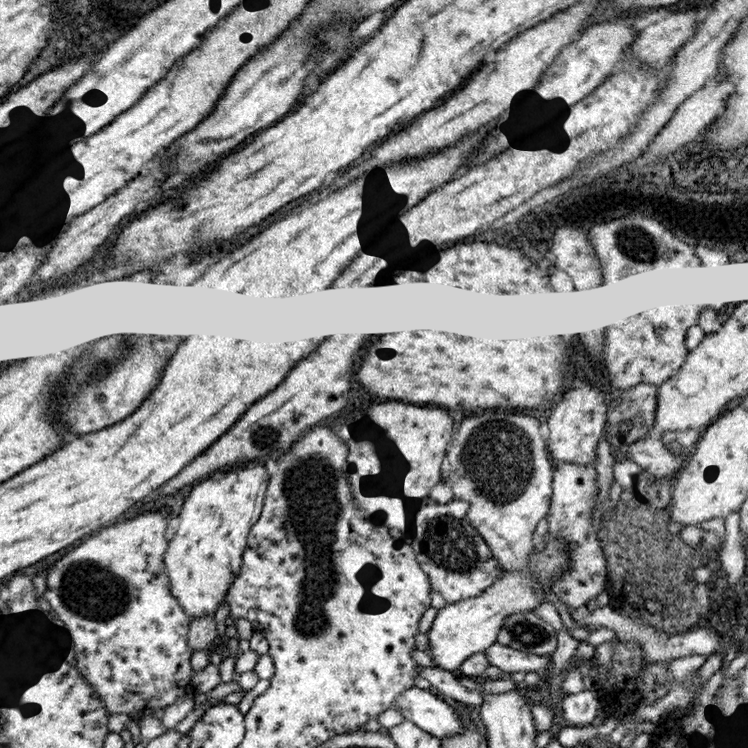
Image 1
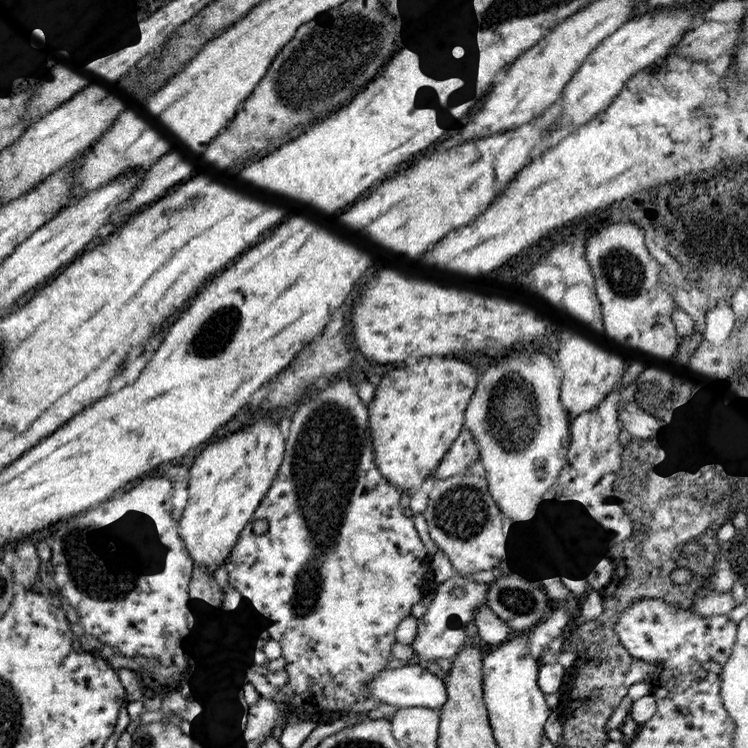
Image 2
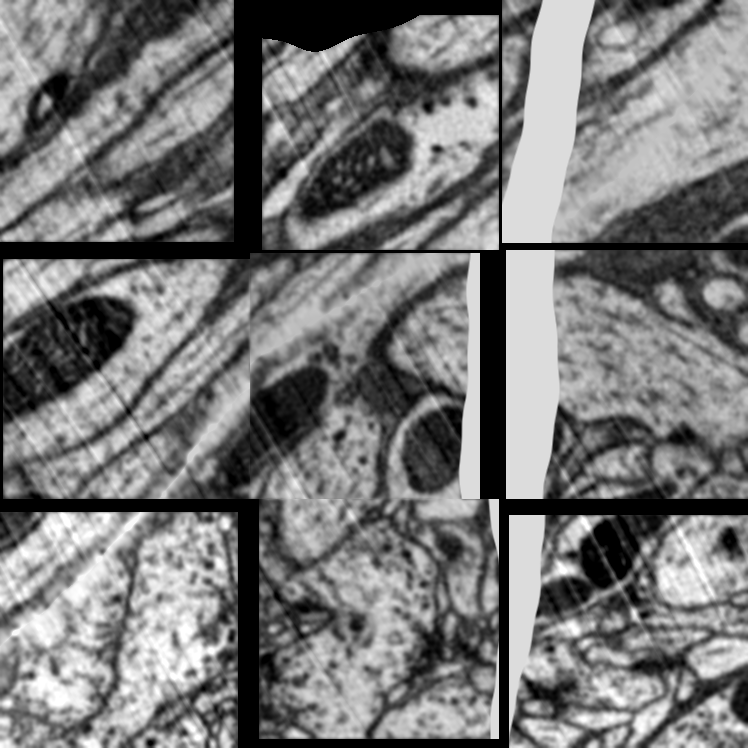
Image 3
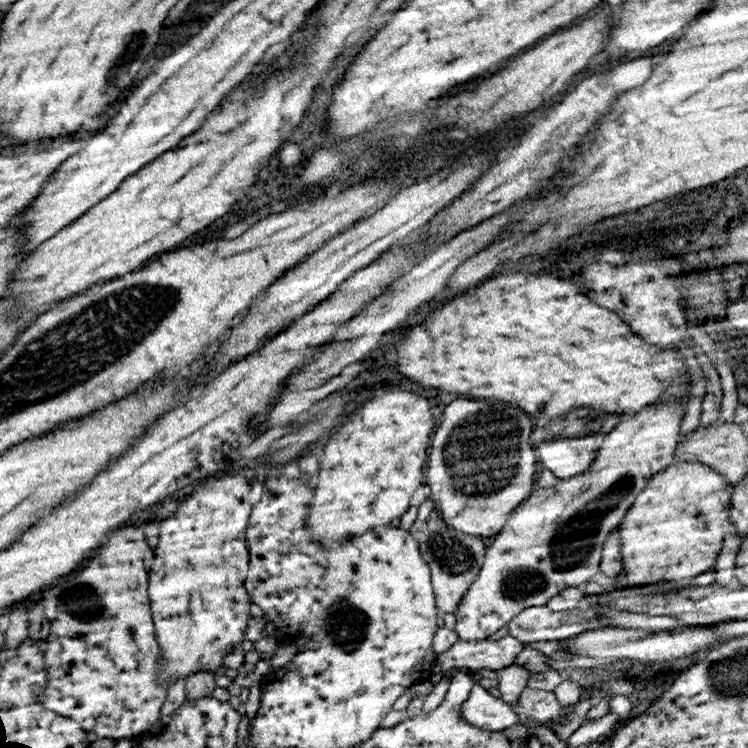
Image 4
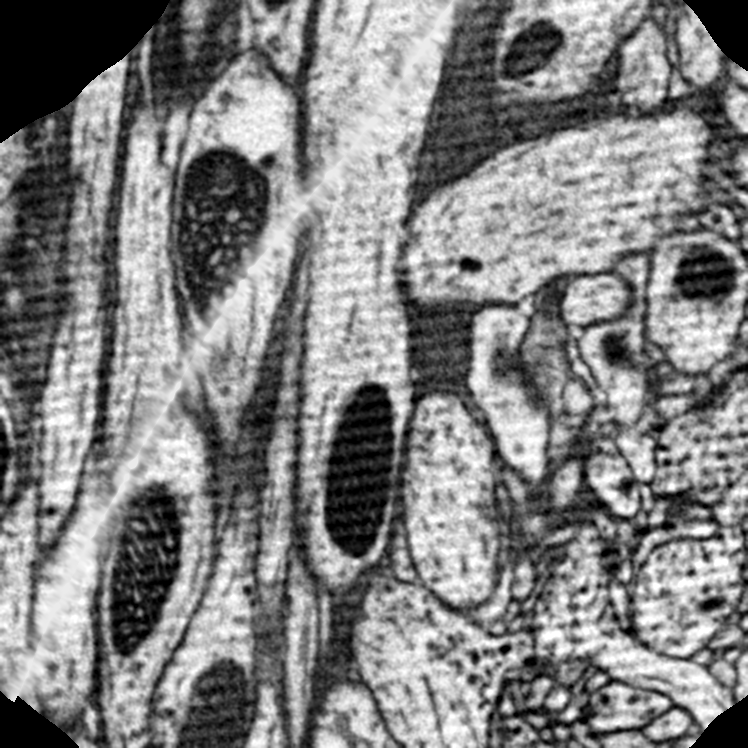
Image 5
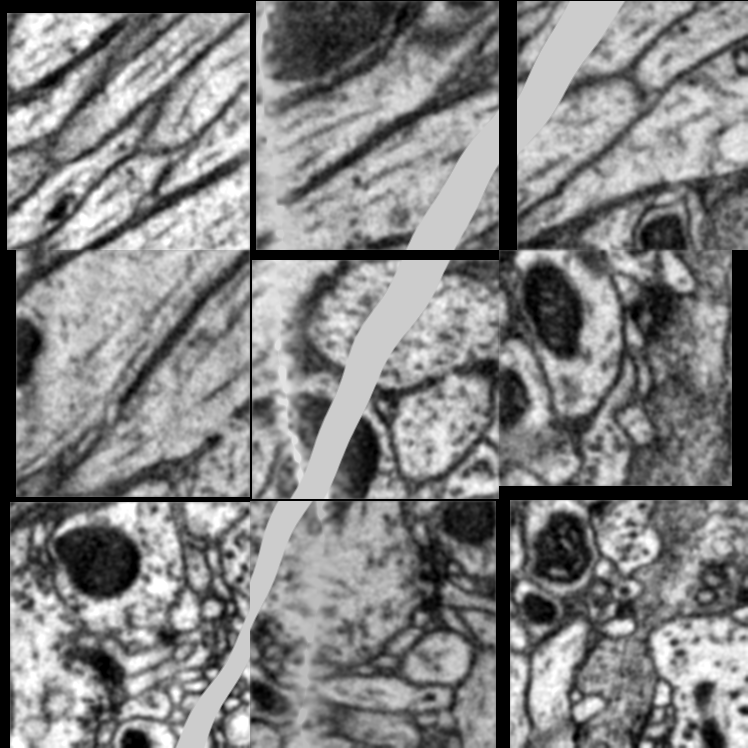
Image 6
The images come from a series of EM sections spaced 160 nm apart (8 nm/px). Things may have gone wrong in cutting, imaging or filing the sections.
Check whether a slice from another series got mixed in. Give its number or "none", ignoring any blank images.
none

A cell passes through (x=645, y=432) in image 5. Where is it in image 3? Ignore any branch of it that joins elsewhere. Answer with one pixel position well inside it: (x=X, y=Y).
(x=575, y=627)

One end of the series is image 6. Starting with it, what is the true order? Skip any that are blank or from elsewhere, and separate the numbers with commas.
6, 2, 1, 4, 3, 5

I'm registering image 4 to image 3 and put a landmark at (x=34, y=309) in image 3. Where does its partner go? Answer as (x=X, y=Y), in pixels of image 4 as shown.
(x=67, y=297)

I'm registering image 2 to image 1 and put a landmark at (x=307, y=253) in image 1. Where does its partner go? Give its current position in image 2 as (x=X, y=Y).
(x=323, y=249)

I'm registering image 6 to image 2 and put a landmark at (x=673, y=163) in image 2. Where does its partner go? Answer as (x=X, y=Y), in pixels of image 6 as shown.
(x=717, y=156)

